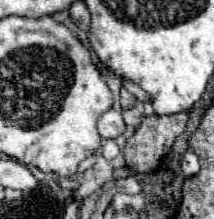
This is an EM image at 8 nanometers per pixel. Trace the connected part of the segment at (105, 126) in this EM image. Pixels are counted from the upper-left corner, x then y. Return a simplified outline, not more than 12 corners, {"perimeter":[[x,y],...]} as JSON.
{"perimeter":[[106,111],[98,121],[104,139],[116,139],[126,129],[120,111]]}

